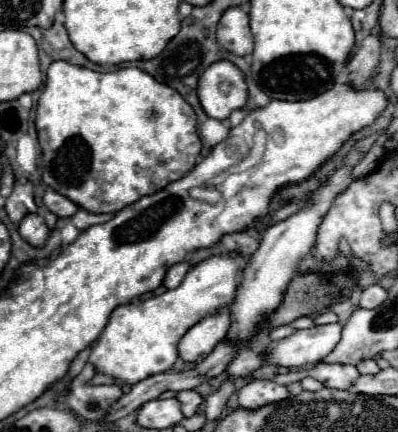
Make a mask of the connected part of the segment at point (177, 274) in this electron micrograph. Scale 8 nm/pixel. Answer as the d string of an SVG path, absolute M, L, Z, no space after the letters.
M180 262L180 264L174 264L168 272L166 272L166 276L164 276L164 286L168 288L168 290L172 290L172 288L176 288L182 280L184 280L184 276L186 276L186 272L190 270L190 264L188 262Z

